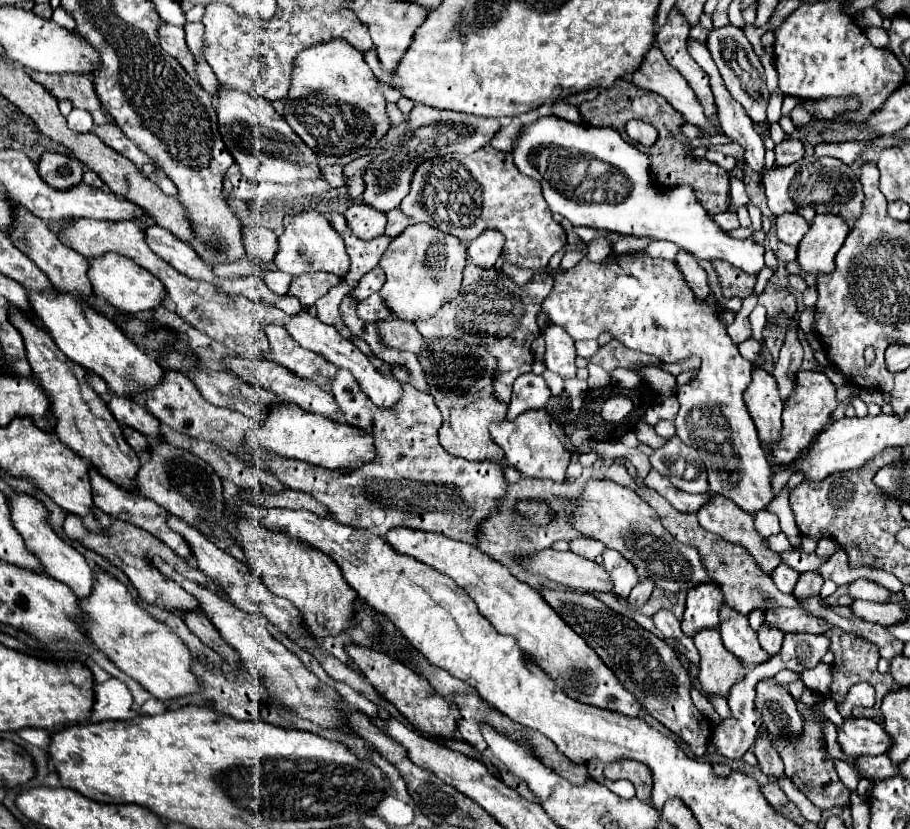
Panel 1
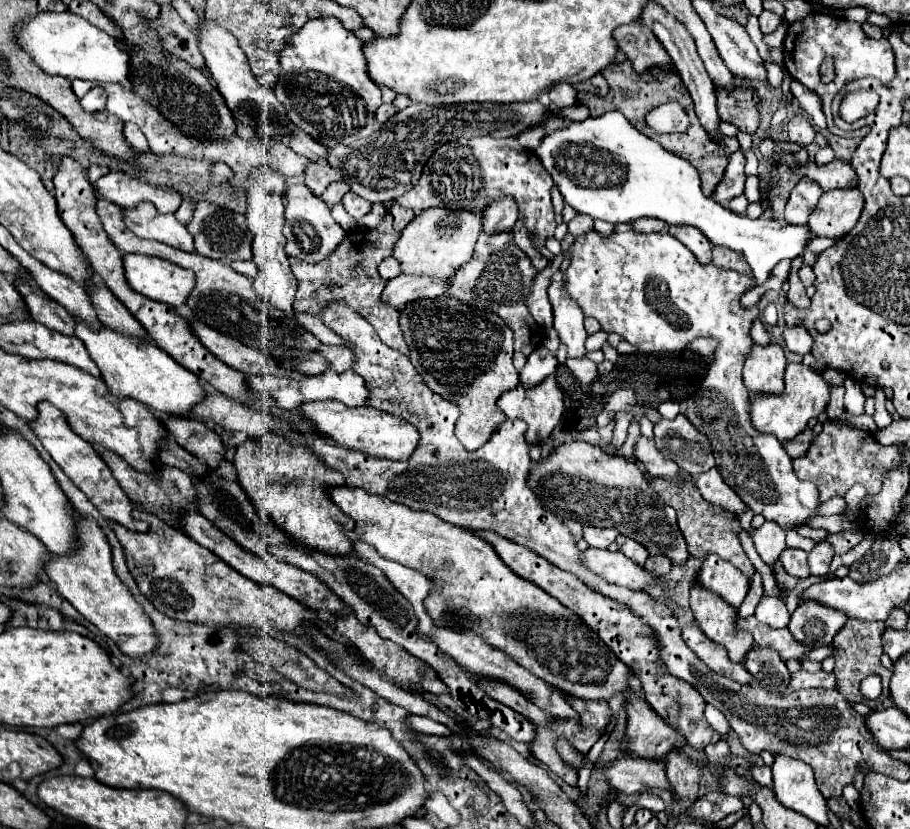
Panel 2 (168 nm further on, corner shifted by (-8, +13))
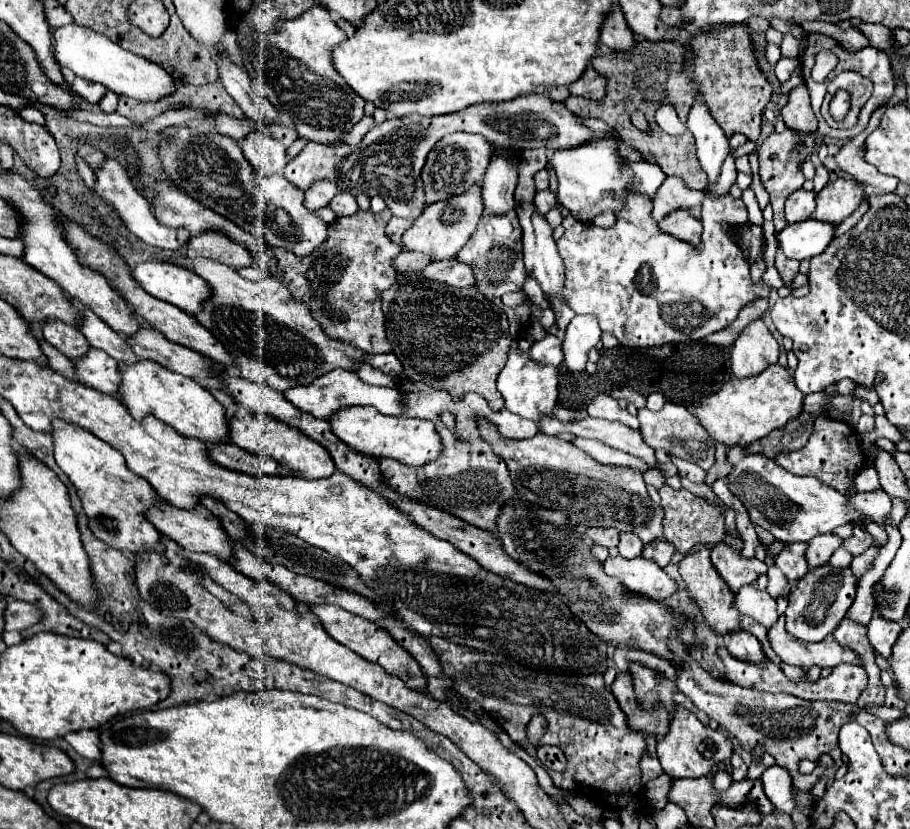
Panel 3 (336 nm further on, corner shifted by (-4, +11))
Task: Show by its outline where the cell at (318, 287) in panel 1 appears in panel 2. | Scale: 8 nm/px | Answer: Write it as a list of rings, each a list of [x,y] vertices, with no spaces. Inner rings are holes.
[[[388,212],[376,228],[372,228],[372,230],[358,228],[348,238],[352,242],[346,242],[346,238],[344,238],[338,244],[338,250],[334,250],[334,254],[330,254],[330,258],[326,258],[322,262],[308,264],[308,262],[302,262],[300,258],[290,258],[290,268],[298,282],[298,290],[296,290],[296,296],[292,302],[294,314],[306,312],[310,316],[320,316],[318,310],[322,310],[322,306],[330,306],[330,302],[336,302],[338,298],[342,298],[342,302],[346,302],[346,306],[350,306],[354,312],[362,314],[362,318],[366,318],[374,326],[374,330],[378,330],[378,336],[382,338],[382,342],[386,342],[386,346],[390,346],[402,354],[410,354],[410,348],[406,346],[400,326],[398,326],[400,312],[394,310],[394,306],[386,306],[386,302],[380,300],[386,280],[380,278],[378,264],[384,258],[392,256],[392,248],[400,238],[400,232],[396,232],[392,228],[392,214]]]

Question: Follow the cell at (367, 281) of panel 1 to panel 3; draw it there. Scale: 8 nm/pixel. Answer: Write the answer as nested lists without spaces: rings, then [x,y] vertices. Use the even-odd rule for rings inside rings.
[[[402,250],[396,258],[394,258],[394,268],[396,272],[408,272],[408,270],[422,270],[430,260],[426,260],[426,256],[422,256],[420,252],[406,252]]]

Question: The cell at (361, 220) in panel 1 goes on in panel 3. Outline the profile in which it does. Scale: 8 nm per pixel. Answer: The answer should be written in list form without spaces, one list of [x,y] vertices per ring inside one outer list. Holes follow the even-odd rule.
[[[338,192],[328,206],[330,206],[338,216],[350,216],[350,214],[358,212],[356,198],[354,198],[352,194],[348,194],[348,192]]]

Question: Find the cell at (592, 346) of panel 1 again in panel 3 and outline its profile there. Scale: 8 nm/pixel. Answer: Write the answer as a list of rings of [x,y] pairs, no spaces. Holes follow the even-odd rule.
[[[574,316],[566,328],[562,344],[564,364],[570,372],[582,372],[588,362],[588,352],[600,342],[600,328],[594,316]]]

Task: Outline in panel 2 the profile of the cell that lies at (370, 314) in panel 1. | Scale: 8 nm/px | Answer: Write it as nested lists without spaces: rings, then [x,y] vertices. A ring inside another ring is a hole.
[[[400,274],[390,280],[382,292],[382,300],[392,304],[394,308],[404,308],[408,302],[416,298],[436,298],[446,294],[450,280],[442,282],[440,278],[416,276],[416,274]]]

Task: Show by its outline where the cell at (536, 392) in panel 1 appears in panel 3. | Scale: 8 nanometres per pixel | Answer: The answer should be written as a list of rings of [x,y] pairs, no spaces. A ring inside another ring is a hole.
[[[546,336],[540,342],[534,342],[528,350],[528,356],[536,362],[536,364],[544,364],[544,366],[560,366],[562,362],[562,342],[556,336]]]

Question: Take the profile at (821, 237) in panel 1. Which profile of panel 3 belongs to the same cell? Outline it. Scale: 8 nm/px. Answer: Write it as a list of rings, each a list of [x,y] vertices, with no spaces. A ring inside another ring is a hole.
[[[838,178],[836,182],[826,184],[816,194],[816,210],[812,212],[810,218],[828,224],[840,224],[842,220],[854,214],[862,200],[864,200],[862,186],[848,178]]]

